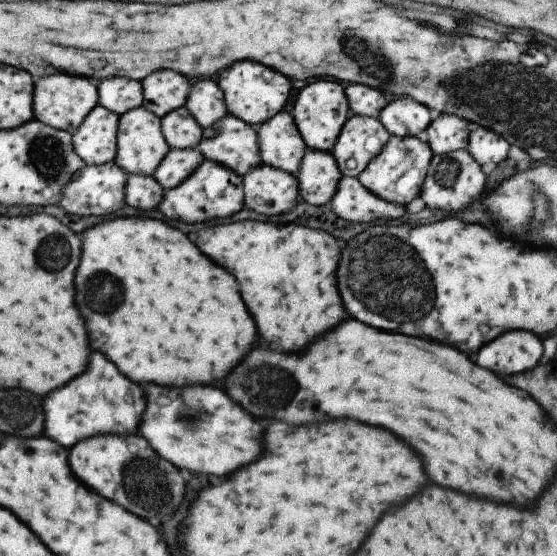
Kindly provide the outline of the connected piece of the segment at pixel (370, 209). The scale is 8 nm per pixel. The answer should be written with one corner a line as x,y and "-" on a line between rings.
357,177
340,180
331,203
331,209
339,218
349,222
380,222
389,218
397,220
405,214
406,205
387,202
368,191

